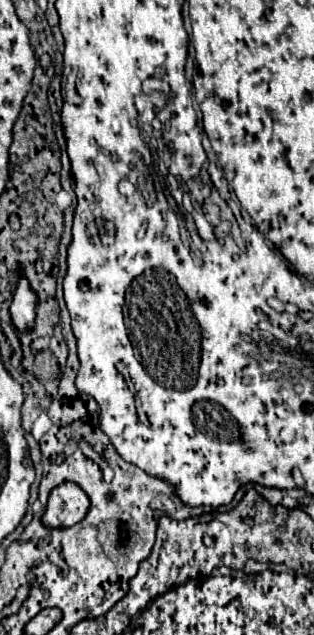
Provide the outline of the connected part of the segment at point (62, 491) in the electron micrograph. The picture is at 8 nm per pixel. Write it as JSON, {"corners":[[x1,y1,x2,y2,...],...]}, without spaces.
{"corners":[[62,483,48,497,42,523,50,529,66,529,76,525,88,513,88,497,76,483]]}

